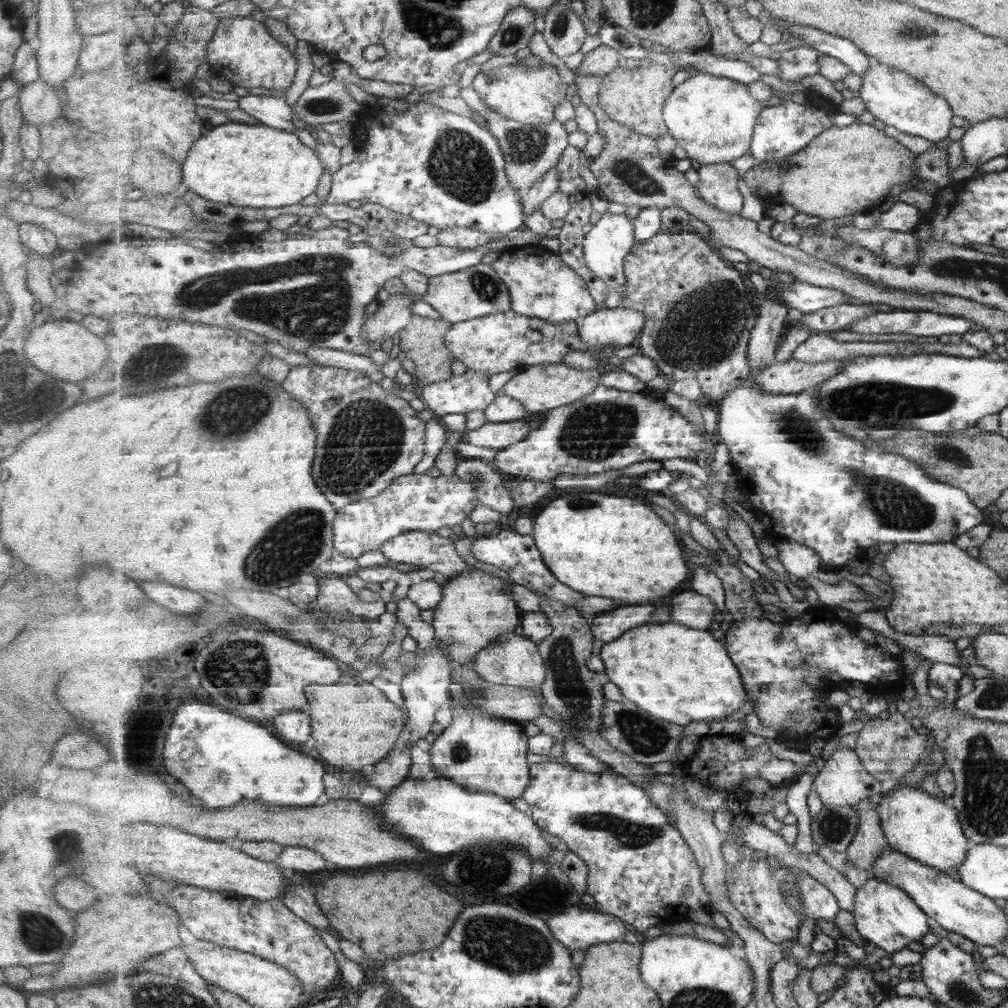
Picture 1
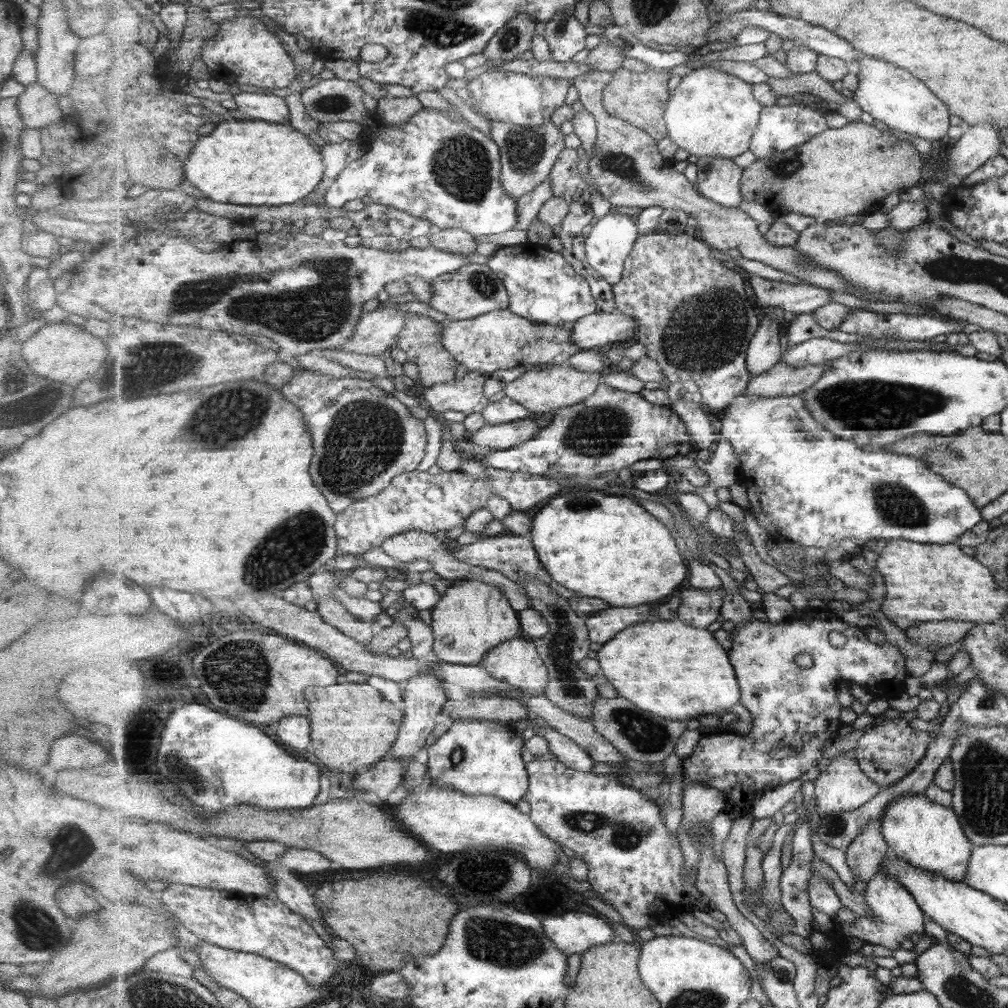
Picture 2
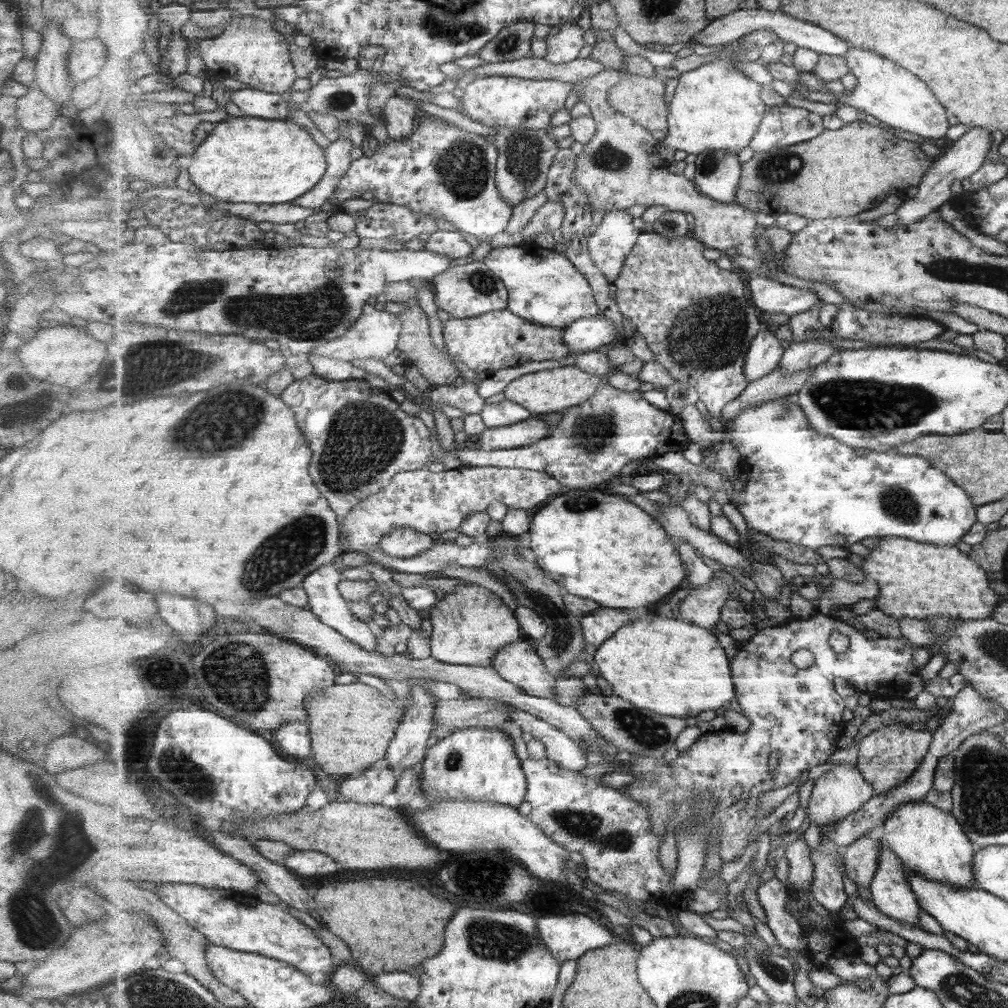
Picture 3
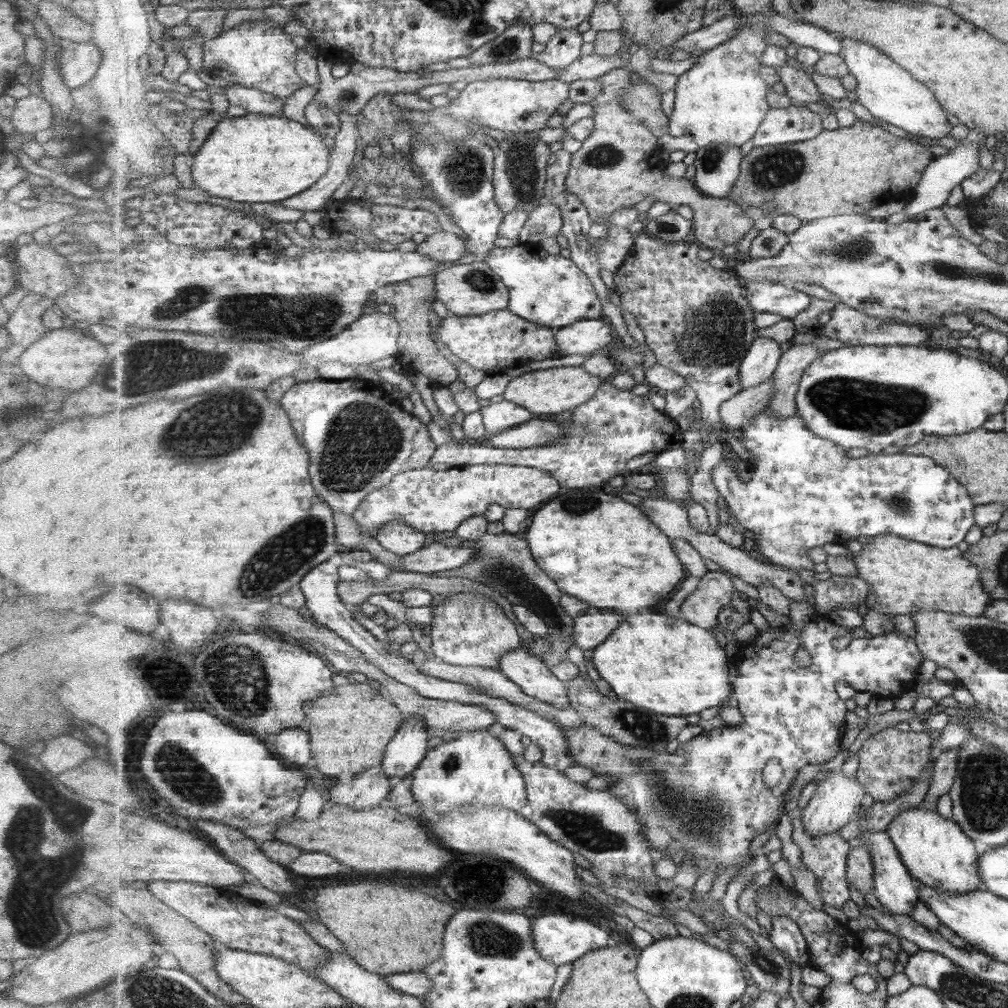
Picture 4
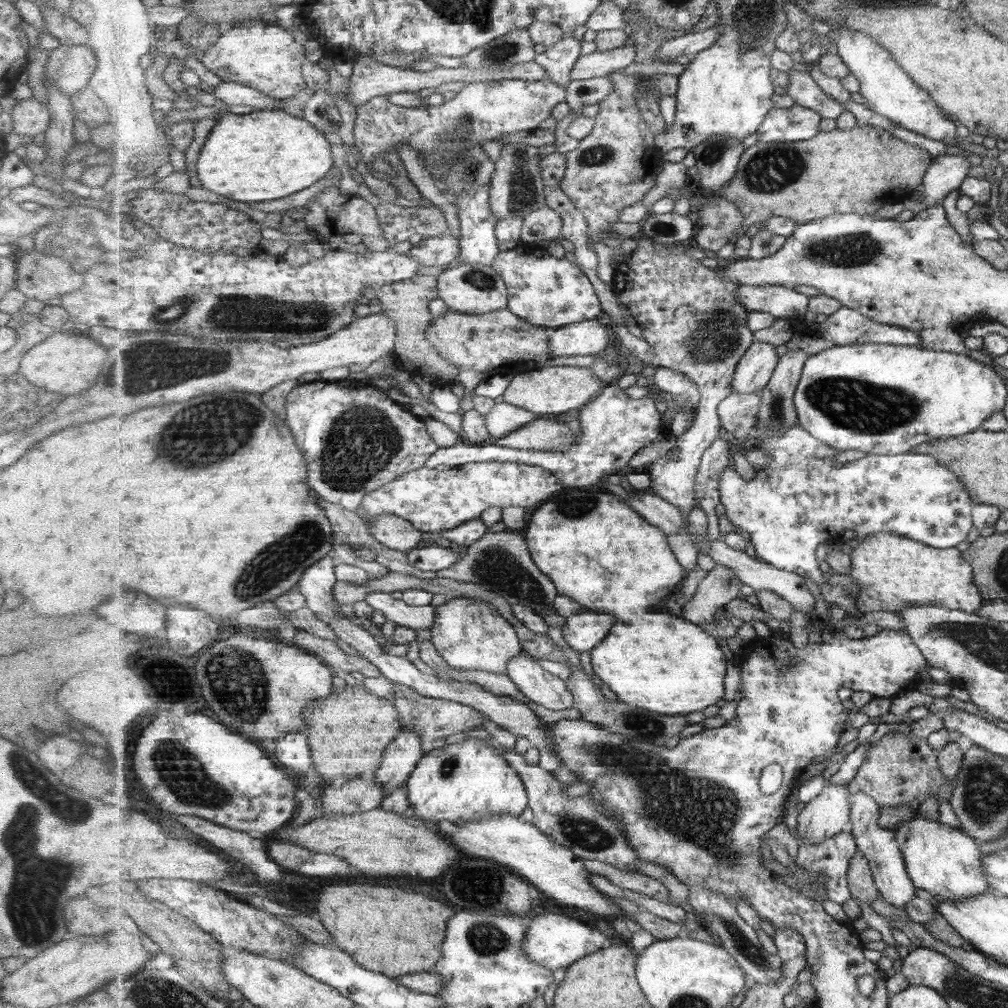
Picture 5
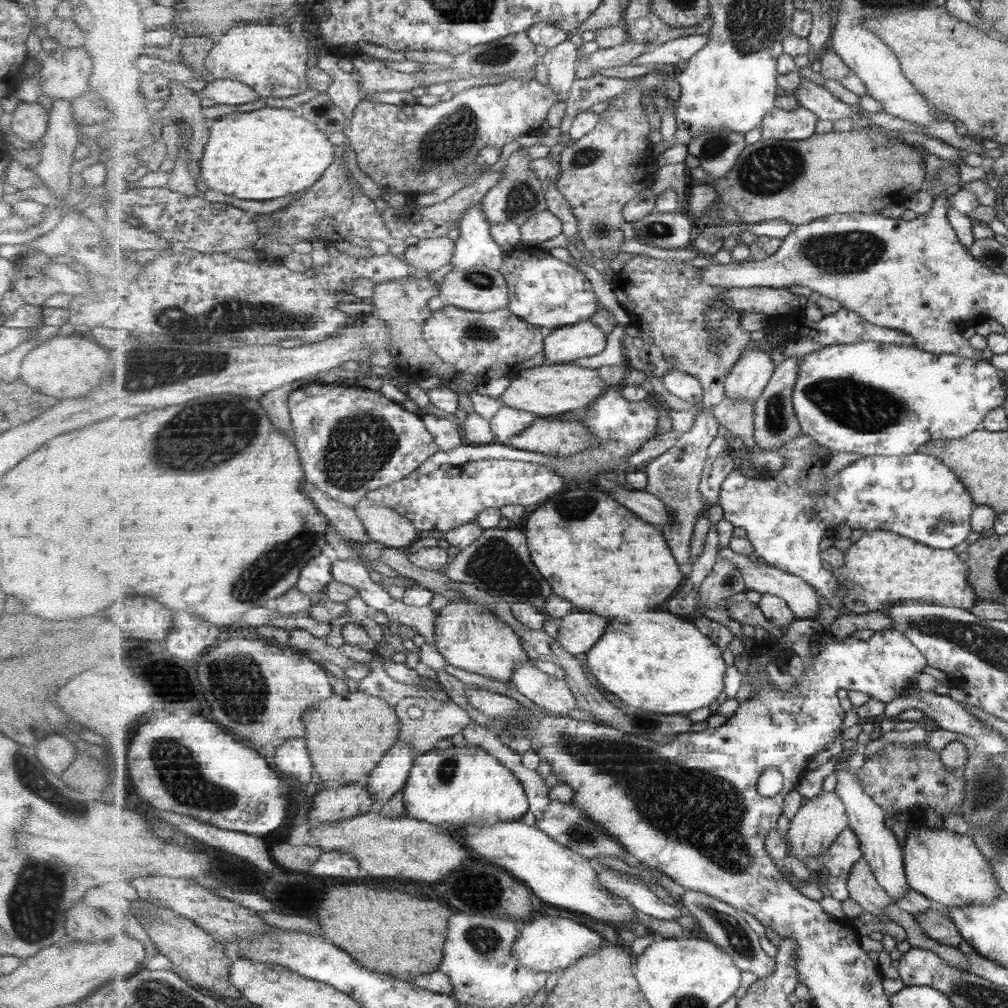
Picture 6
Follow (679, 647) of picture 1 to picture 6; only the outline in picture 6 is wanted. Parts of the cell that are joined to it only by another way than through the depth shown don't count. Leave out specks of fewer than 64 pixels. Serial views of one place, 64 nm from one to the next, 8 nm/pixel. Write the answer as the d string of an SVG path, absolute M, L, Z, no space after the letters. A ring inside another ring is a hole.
M645 612L641 622L633 626L625 626L619 620L613 620L607 634L586 655L587 666L597 681L629 707L659 714L687 715L724 699L728 668L727 662L723 660L723 650L702 631L698 622L690 618L679 618L671 612Z

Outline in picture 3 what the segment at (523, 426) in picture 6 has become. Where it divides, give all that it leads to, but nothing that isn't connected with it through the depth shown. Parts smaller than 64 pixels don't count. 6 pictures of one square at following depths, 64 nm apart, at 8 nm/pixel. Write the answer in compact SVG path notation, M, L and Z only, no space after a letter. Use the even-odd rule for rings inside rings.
M501 396L490 401L480 416L488 428L503 428L531 419L531 412L522 406Z

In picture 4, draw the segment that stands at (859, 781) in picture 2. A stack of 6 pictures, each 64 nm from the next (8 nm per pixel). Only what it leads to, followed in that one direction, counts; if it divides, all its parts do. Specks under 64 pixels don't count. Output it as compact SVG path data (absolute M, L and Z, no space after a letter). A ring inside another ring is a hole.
M841 769L829 771L818 777L818 786L808 801L808 805L801 812L801 820L805 830L813 837L823 836L839 831L849 821L853 820L859 811L863 798L867 796L867 789L859 783L858 775L845 776Z

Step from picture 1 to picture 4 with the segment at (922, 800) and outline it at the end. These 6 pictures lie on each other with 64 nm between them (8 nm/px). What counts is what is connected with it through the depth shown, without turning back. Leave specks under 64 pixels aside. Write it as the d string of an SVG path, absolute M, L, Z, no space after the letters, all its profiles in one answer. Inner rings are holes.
M919 806L903 811L885 831L890 833L890 838L902 854L907 869L919 884L950 894L970 894L985 890L978 868L981 853L975 840L957 824L957 821L947 819L937 810L931 811Z

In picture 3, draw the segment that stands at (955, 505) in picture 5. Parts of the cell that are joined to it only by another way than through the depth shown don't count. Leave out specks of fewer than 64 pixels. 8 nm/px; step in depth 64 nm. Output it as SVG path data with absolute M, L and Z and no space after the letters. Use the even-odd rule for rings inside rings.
M781 398L778 401L767 402L761 404L756 408L749 408L743 410L732 422L728 422L725 427L725 434L731 437L734 445L737 447L737 451L743 456L743 470L747 470L750 473L749 482L747 487L743 488L739 492L735 492L732 488L733 478L725 478L716 471L711 471L706 466L696 466L687 462L680 452L667 452L665 456L654 457L651 461L661 471L668 472L673 475L678 475L680 478L684 478L687 482L694 484L701 484L703 486L711 487L713 490L723 491L728 496L728 502L733 504L735 508L742 515L746 527L753 529L763 535L771 537L773 540L785 541L787 543L794 543L801 545L805 548L816 549L819 546L838 546L848 547L857 544L857 542L863 542L865 538L883 538L886 537L902 537L908 540L915 540L925 544L935 544L946 547L947 545L955 545L963 541L963 536L971 530L971 526L978 521L977 508L978 506L974 503L970 493L966 491L962 485L959 485L955 480L951 480L950 476L943 473L941 469L934 468L929 460L921 456L908 456L898 452L871 452L866 456L860 456L856 452L856 448L853 448L835 438L831 438L827 435L822 434L815 430L807 417L803 408L798 404L796 398L791 398L793 402L788 402L786 398Z

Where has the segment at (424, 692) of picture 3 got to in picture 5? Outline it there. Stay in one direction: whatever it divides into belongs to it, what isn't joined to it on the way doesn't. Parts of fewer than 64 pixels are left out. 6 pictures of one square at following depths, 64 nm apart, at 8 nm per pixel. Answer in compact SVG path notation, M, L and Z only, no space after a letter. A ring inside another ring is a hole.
M402 730L387 748L382 765L373 772L374 778L383 785L385 794L405 785L426 753L419 733Z

